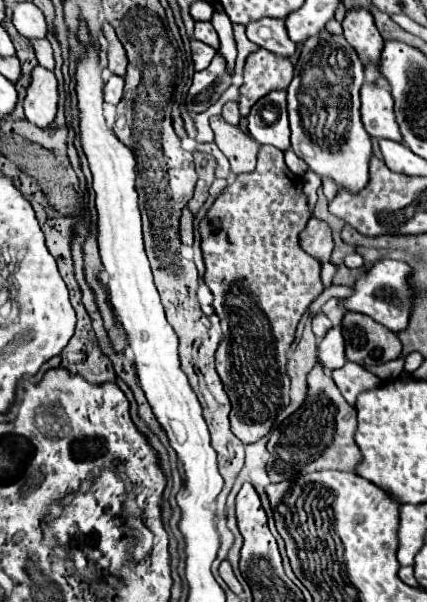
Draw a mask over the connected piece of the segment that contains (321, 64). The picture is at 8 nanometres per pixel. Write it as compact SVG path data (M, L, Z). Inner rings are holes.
M320 31L302 43L300 59L294 67L294 79L286 87L288 119L292 131L292 151L320 177L334 179L348 191L360 191L368 183L368 161L372 157L370 135L360 121L360 87L364 83L364 65L354 47L342 35Z

